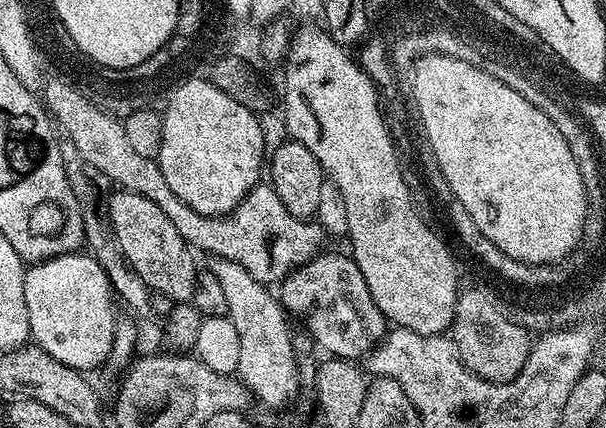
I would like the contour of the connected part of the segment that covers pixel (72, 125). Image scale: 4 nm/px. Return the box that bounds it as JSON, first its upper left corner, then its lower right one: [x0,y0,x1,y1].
[43,78,326,284]

